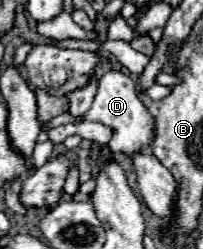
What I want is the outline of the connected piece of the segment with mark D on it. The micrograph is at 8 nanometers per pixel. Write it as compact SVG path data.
M106 71L98 79L98 93L94 97L94 103L90 111L84 115L88 121L102 123L112 129L112 137L108 141L108 147L114 155L136 155L140 151L146 151L154 141L154 119L144 107L140 95L134 89L134 81L126 77L120 71Z

